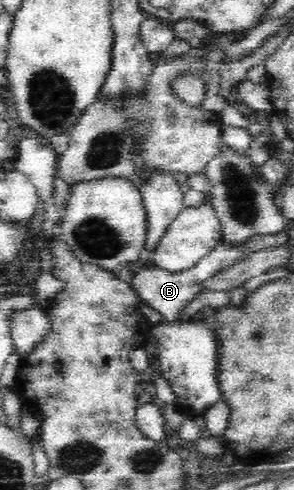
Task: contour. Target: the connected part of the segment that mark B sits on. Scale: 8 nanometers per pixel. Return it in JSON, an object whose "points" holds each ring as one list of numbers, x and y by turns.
{"points":[[219,243,215,248,205,254,201,260,197,260,192,268,183,271,169,271,163,268,148,268,134,274,131,280,133,290,142,298,143,304,150,306,161,314,161,323,174,323,181,310,185,308,202,291,202,287,209,278,230,268,233,263,243,258,243,251,235,249,225,243]]}

